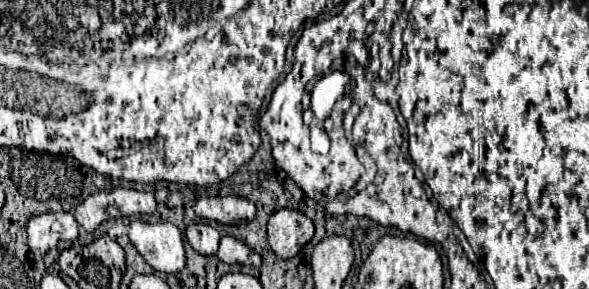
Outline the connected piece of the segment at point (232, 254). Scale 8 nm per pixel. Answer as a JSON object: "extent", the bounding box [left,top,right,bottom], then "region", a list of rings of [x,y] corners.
{"extent":[217,237,261,267],"region":[[[221,237],[217,257],[223,263],[241,263],[241,265],[261,267],[261,255],[255,253],[251,247],[247,247],[243,241],[239,241],[235,237]]]}

